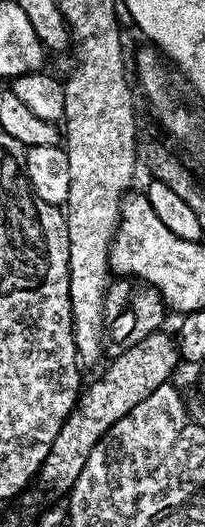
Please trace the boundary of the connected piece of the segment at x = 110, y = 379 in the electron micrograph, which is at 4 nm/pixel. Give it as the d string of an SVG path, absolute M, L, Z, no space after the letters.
M167 332L158 334L150 334L145 336L145 340L140 342L131 342L128 350L123 350L111 363L107 366L107 371L92 384L91 387L84 389L80 393L79 400L71 410L71 415L61 424L61 432L57 432L57 440L53 440L53 448L49 448L49 456L45 456L43 467L39 469L38 481L55 482L55 486L63 492L70 491L74 486L77 476L81 476L81 468L85 468L85 460L89 456L89 452L93 452L93 448L97 444L97 440L101 440L101 436L105 436L105 432L109 432L109 428L113 424L117 424L117 420L121 420L121 416L125 416L129 412L133 412L133 408L137 408L137 404L141 404L141 400L145 400L145 396L149 396L157 388L168 385L171 373L175 370L175 365L180 365L181 355L176 339L167 335Z

